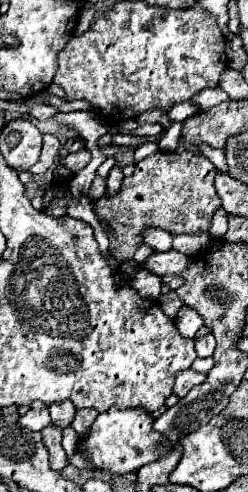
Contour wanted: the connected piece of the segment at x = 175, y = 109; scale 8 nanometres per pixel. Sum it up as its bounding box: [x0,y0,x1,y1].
[171,101,201,122]

